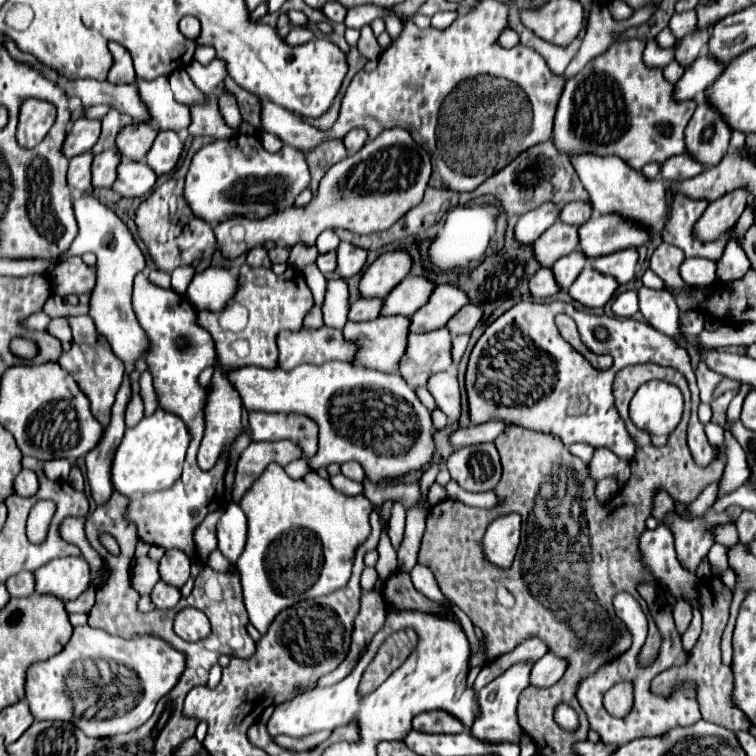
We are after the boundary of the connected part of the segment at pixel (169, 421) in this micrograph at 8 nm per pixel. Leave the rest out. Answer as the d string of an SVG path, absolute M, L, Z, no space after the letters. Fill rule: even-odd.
M156 409L154 415L144 417L136 427L126 429L112 463L114 489L126 497L134 497L172 487L172 483L180 479L190 439L192 437L178 415L168 413L164 409Z

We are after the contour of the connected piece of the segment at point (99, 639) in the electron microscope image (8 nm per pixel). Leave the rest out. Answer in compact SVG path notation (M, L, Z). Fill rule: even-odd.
M80 625L74 627L74 635L62 653L28 669L26 701L36 721L72 721L88 737L104 739L144 725L156 703L178 683L184 667L186 655L156 635L136 635L126 641L102 629ZM90 677L100 677L100 689L96 681L90 687Z

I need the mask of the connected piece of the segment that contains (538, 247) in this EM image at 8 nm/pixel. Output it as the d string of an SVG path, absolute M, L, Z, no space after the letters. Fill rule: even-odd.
M556 221L534 241L534 255L542 267L552 267L560 257L578 249L578 227Z

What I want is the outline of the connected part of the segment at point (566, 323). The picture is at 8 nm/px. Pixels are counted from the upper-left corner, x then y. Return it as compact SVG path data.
M558 315L556 317L556 325L558 325L558 331L560 335L572 343L572 347L584 347L582 341L580 341L580 335L578 335L578 329L576 329L576 323L572 317L568 315Z

